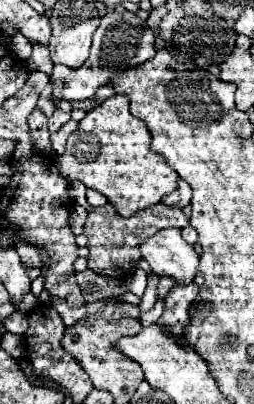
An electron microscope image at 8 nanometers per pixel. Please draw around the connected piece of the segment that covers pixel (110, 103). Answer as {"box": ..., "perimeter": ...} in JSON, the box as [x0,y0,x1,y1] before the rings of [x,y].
{"box":[58,95,178,217],"perimeter":[[[114,95],[88,111],[78,123],[78,129],[68,137],[64,155],[58,157],[58,171],[68,181],[78,179],[86,187],[104,193],[122,217],[130,217],[140,209],[156,205],[176,189],[178,175],[162,155],[150,149],[150,141],[146,123],[128,111],[128,99]]]}

